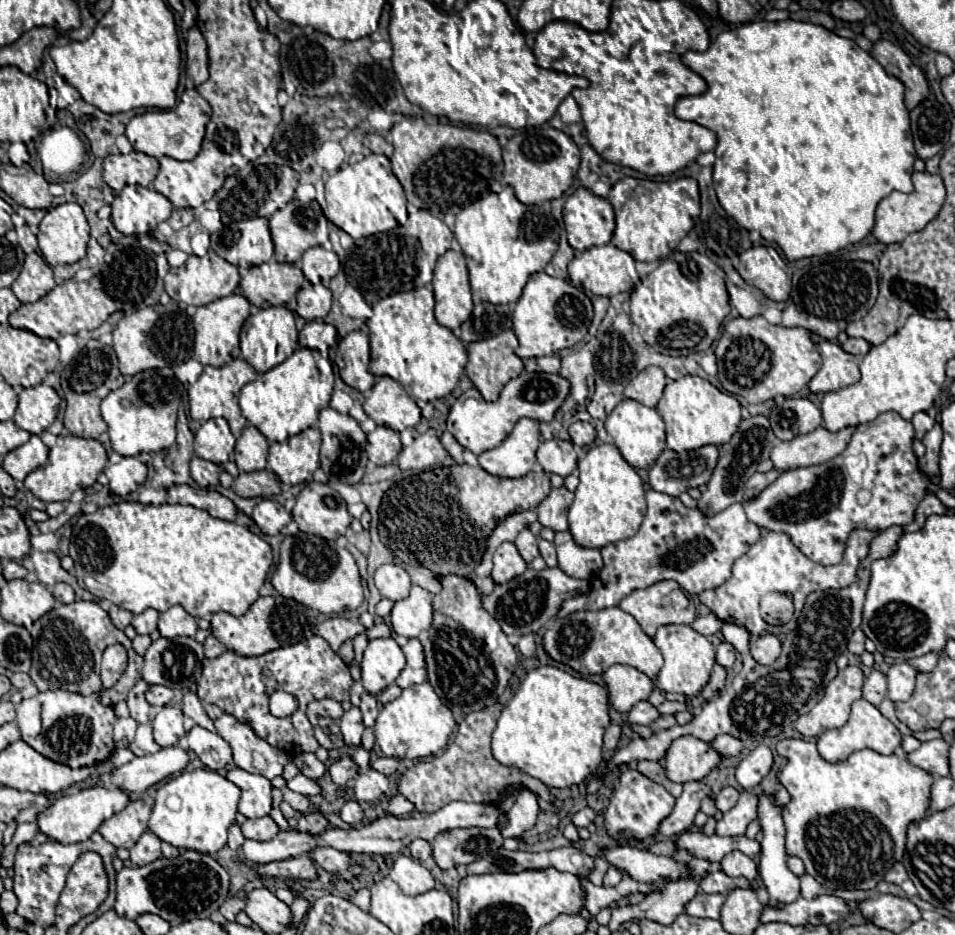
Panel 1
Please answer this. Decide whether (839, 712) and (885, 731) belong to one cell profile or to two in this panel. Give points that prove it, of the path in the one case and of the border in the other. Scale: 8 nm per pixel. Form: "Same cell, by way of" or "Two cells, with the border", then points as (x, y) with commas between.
Two cells, with the border (816, 738), (819, 738), (829, 729), (843, 727), (849, 720), (852, 704), (863, 696)

